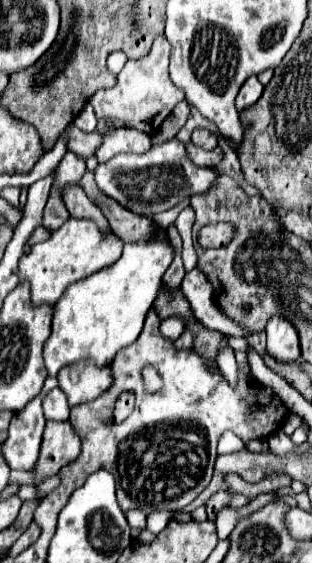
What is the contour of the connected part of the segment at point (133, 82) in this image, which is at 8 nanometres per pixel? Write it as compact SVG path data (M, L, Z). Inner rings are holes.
M165 36L155 38L155 44L145 58L127 60L113 88L101 88L89 98L89 102L95 108L95 114L99 120L97 130L101 134L103 134L103 126L101 126L103 120L111 120L117 128L139 128L139 130L149 128L149 132L153 132L159 128L165 116L169 116L169 112L181 100L185 100L183 92L177 86L173 86L169 76L169 50L171 48Z

